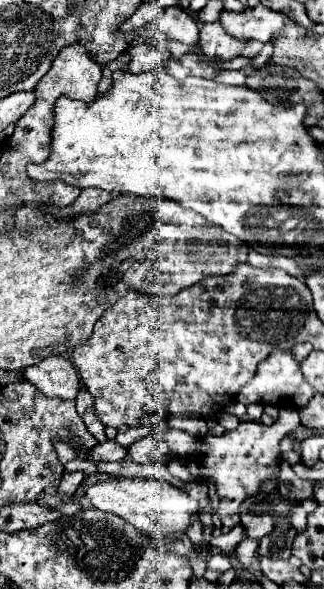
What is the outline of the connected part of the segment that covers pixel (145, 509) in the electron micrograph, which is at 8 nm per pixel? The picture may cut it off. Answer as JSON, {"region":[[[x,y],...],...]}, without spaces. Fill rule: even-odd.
{"region":[[[110,478],[96,484],[84,484],[84,492],[90,504],[102,512],[112,512],[134,528],[152,538],[182,538],[186,536],[190,524],[190,510],[194,508],[194,500],[182,490],[164,480],[146,480],[146,478]]]}

